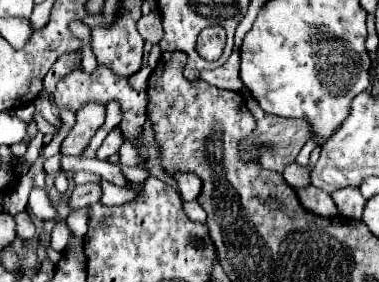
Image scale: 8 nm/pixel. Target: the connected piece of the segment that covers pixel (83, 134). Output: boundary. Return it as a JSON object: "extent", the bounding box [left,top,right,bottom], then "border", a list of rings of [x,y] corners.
{"extent":[61,105,105,155],"border":[[[85,105],[77,113],[77,121],[71,127],[69,135],[61,143],[61,153],[63,155],[79,155],[87,149],[91,137],[95,131],[103,125],[105,121],[105,107],[99,105]]]}

